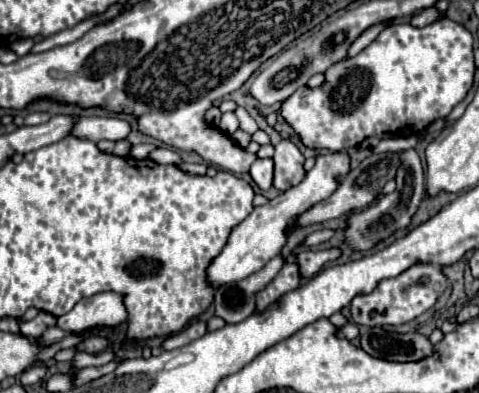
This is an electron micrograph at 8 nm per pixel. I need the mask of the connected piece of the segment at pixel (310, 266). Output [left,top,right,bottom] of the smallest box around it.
[297,248,339,278]

